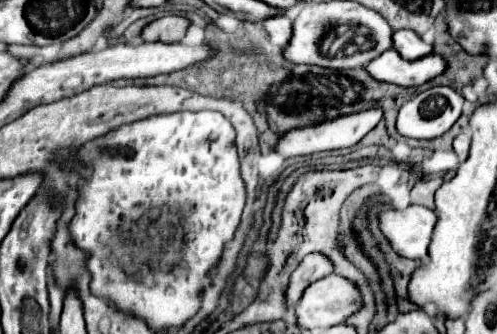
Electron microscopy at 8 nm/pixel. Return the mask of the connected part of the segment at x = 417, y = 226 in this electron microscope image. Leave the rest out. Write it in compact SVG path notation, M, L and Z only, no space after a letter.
M409 205L403 211L385 211L379 217L381 231L395 253L407 259L427 261L429 243L437 225L437 213L423 205Z

